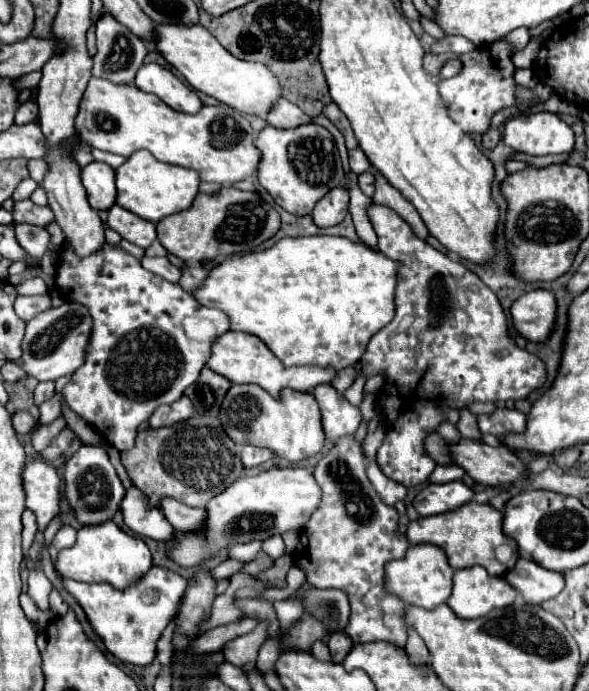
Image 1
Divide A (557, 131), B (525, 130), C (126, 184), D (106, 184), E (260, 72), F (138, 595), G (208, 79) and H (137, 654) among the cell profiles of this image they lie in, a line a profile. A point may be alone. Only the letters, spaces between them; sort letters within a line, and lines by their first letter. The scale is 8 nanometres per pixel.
A B
C
D
E G
F H

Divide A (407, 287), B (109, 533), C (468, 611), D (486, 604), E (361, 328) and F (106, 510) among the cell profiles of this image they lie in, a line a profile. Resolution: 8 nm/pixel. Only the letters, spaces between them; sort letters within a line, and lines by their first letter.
A
B
C D
E
F

